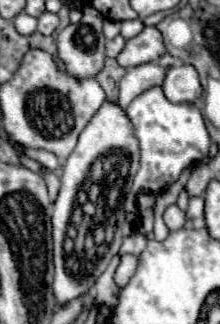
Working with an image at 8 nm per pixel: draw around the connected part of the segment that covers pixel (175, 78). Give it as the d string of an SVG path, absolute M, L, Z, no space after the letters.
M183 62L171 66L163 82L163 92L171 102L195 102L203 94L197 70Z

